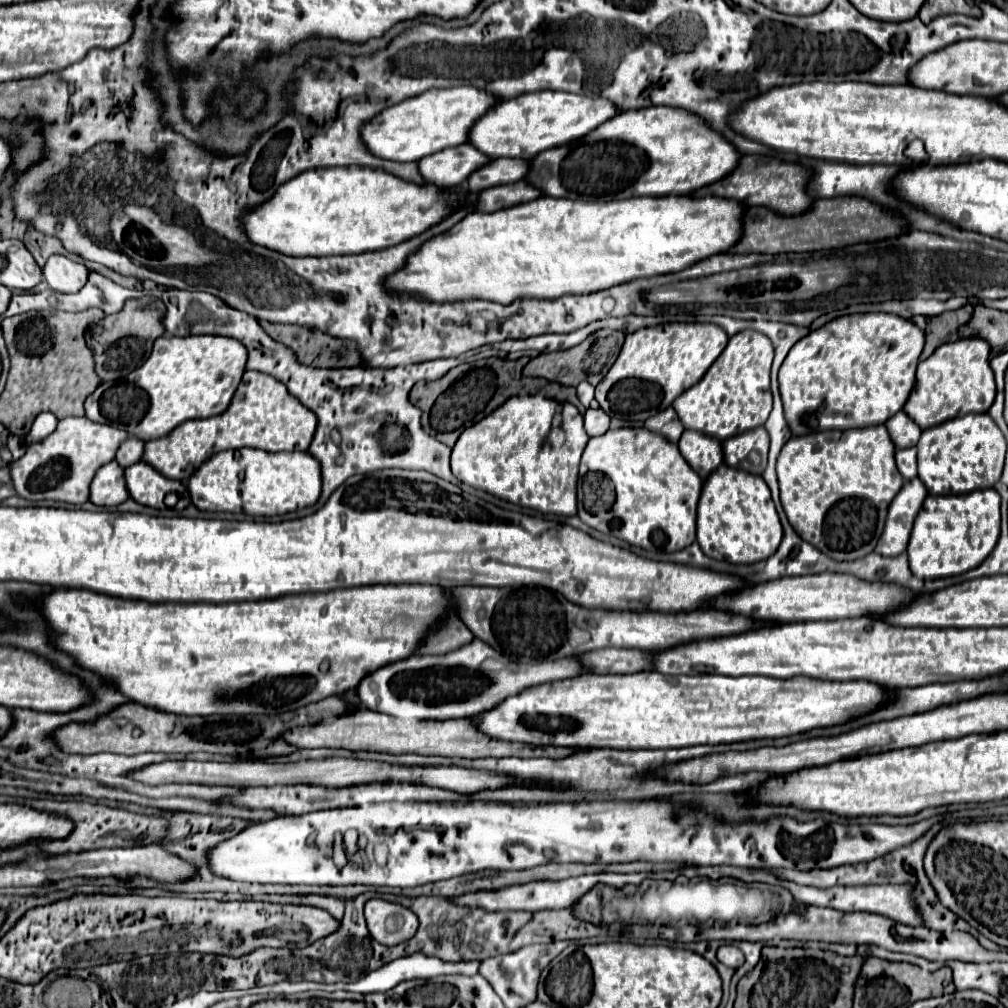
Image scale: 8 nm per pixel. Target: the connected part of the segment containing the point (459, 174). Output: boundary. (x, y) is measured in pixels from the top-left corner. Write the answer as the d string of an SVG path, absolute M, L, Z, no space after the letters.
M464 143L420 159L420 173L424 181L438 187L456 187L462 185L470 173L474 173L474 169L486 165L486 161L490 159L486 159L484 153L478 153L474 145Z

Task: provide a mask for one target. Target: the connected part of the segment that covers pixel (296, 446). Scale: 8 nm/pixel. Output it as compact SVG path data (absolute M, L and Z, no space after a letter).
M246 371L230 401L230 407L224 413L208 419L184 421L168 435L148 441L144 445L142 461L152 465L164 477L184 483L186 477L190 477L190 473L194 473L194 469L206 461L206 457L218 451L242 447L262 451L306 451L314 437L316 423L318 419L314 419L314 413L292 397L280 381L266 373Z

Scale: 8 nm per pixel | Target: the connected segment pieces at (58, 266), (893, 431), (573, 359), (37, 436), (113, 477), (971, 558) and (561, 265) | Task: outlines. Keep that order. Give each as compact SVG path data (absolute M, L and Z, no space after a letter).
M52 255L44 265L44 279L50 289L60 293L76 293L88 281L88 269L82 263L74 263L64 255Z
M898 411L894 417L890 417L890 421L886 421L886 427L896 449L914 447L922 433L922 429L904 411Z
M600 329L596 333L590 335L590 339L586 339L584 343L566 349L566 351L554 351L554 353L544 353L534 357L524 369L522 373L528 377L544 377L550 381L558 381L562 385L578 385L580 381L590 381L592 385L598 383L598 379L602 379L608 369L612 367L612 363L616 361L620 347L624 343L624 333L622 331L608 331L608 329Z
M40 413L36 419L34 419L34 425L26 437L28 443L34 443L34 441L42 441L46 435L50 435L58 425L58 419L52 415L52 413Z
M116 461L102 465L90 483L90 501L100 507L124 503L128 499L128 493L126 481L122 481L122 473L124 469Z
M978 489L964 495L928 495L916 521L908 543L910 571L920 579L952 577L978 567L994 549L1000 535L1000 495L994 489Z
M542 195L534 201L520 203L508 209L500 209L494 213L482 213L482 211L472 211L468 213L460 223L456 223L450 231L432 237L426 241L420 251L410 255L406 261L406 267L394 273L394 277L388 277L386 285L392 293L416 293L424 299L430 301L460 301L466 297L482 297L488 301L498 301L498 303L510 303L518 297L542 297L542 299L554 299L562 297L566 293L594 293L600 289L608 289L612 285L620 285L632 279L640 277L654 277L654 275L664 275L664 273L676 273L682 271L702 259L708 259L712 255L720 255L728 249L732 249L740 237L742 237L742 217L744 217L744 205L734 199L724 199L724 197L690 197L690 195L666 195L666 197L634 197L626 201L604 201L604 203L584 203L584 201L572 201L572 199L556 199Z

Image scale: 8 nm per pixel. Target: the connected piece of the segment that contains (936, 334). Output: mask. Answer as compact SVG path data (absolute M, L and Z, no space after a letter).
M964 305L956 311L946 311L946 313L940 313L936 317L928 317L926 345L924 345L924 351L922 351L926 355L920 355L920 361L928 359L938 345L958 339L958 327L968 323L970 317L972 317L972 305Z

